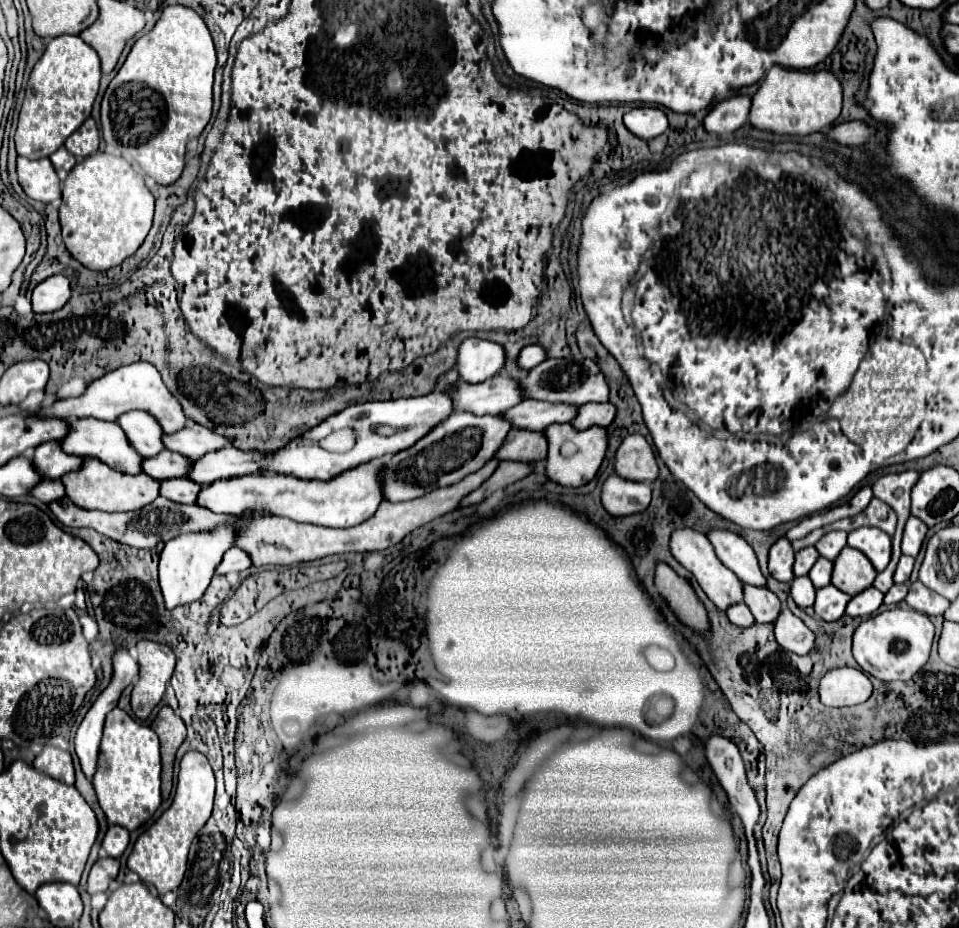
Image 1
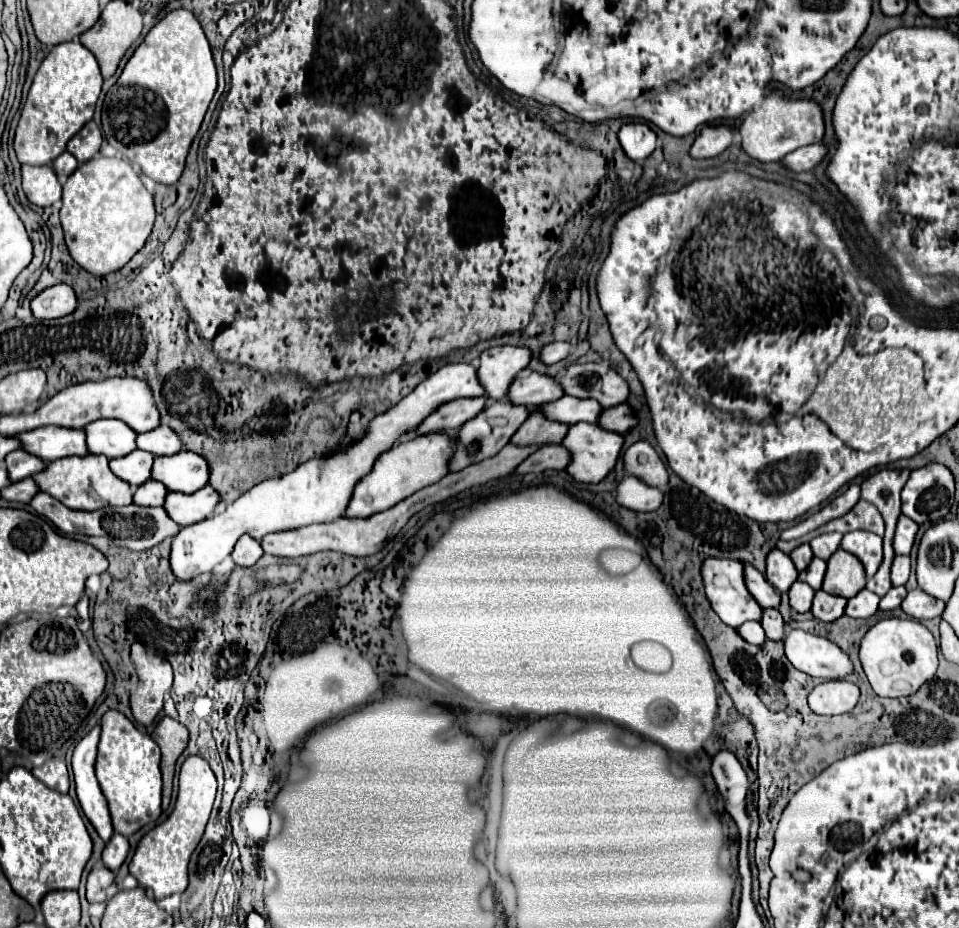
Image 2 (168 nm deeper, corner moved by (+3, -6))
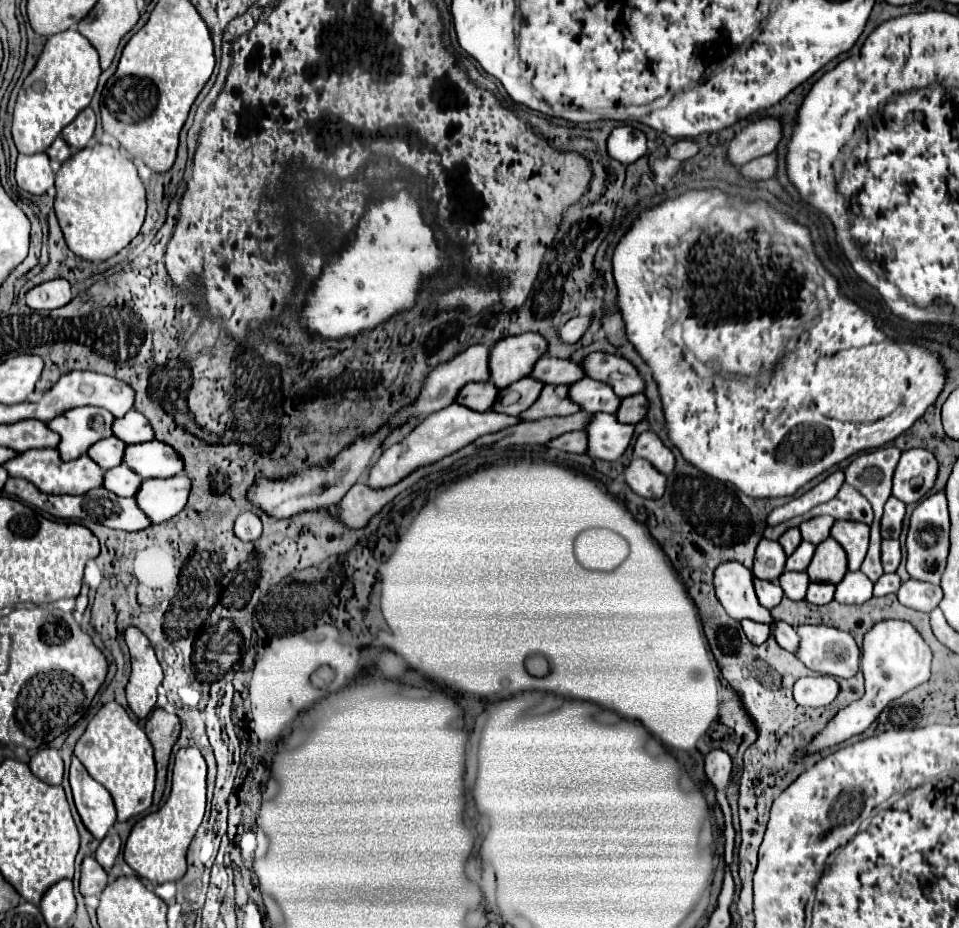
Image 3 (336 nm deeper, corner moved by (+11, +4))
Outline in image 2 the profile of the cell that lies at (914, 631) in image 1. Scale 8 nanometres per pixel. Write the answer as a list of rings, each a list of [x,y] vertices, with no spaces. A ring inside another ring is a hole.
[[[882,619],[868,629],[858,651],[864,673],[880,697],[906,697],[930,681],[938,667],[936,641],[916,619]]]

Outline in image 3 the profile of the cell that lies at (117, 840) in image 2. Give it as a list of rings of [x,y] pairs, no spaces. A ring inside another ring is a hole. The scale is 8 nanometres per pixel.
[[[112,831],[112,833],[108,833],[108,835],[104,837],[104,841],[100,843],[100,847],[98,847],[98,851],[96,851],[96,861],[98,861],[106,871],[110,871],[112,865],[114,865],[114,861],[116,861],[116,857],[118,857],[118,853],[120,853],[120,837]]]

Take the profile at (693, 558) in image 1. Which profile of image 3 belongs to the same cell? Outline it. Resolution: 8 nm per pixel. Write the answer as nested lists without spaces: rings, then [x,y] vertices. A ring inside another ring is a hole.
[[[728,561],[716,569],[714,587],[722,607],[734,619],[752,619],[756,623],[772,623],[772,615],[762,607],[754,593],[754,575],[742,563]]]

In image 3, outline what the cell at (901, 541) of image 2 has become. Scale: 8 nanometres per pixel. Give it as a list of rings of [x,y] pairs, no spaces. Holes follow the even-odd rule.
[[[890,497],[884,505],[884,515],[882,515],[882,537],[884,539],[898,539],[900,527],[904,519],[904,503],[896,497]]]

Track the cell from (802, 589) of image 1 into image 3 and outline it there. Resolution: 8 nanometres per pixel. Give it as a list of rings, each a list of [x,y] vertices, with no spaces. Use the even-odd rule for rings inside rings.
[[[784,571],[780,575],[780,587],[784,589],[784,595],[792,601],[800,601],[806,595],[808,589],[808,575],[804,571]]]

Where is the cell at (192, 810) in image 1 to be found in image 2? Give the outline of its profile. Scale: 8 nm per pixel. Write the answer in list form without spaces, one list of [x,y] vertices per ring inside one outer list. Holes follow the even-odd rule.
[[[188,757],[180,769],[180,789],[174,811],[168,815],[164,823],[158,823],[140,839],[136,853],[130,861],[130,875],[134,875],[144,889],[152,889],[156,901],[174,893],[182,893],[186,889],[188,861],[204,833],[204,827],[214,805],[214,797],[216,777],[210,765],[202,757]]]

